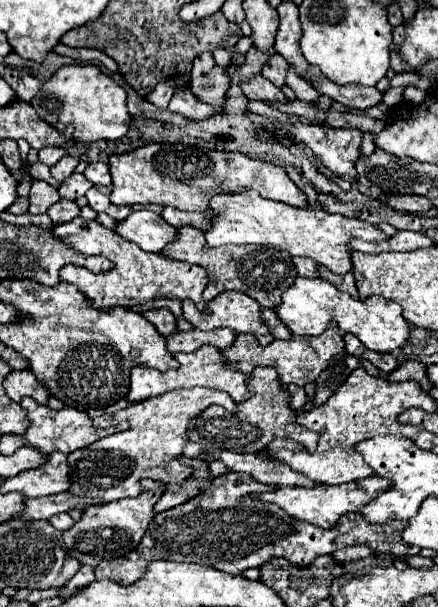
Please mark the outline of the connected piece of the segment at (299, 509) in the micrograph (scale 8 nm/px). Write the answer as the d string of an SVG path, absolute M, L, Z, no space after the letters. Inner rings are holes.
M371 477L371 479L361 479L357 483L345 483L345 485L317 485L311 489L305 487L281 487L269 493L263 493L259 499L269 501L279 505L285 513L289 513L291 517L299 519L299 521L307 521L313 523L317 527L323 529L331 529L339 523L339 519L347 513L357 513L359 509L363 509L371 499L375 499L375 495L387 491L387 487L391 487L389 479L383 477Z

